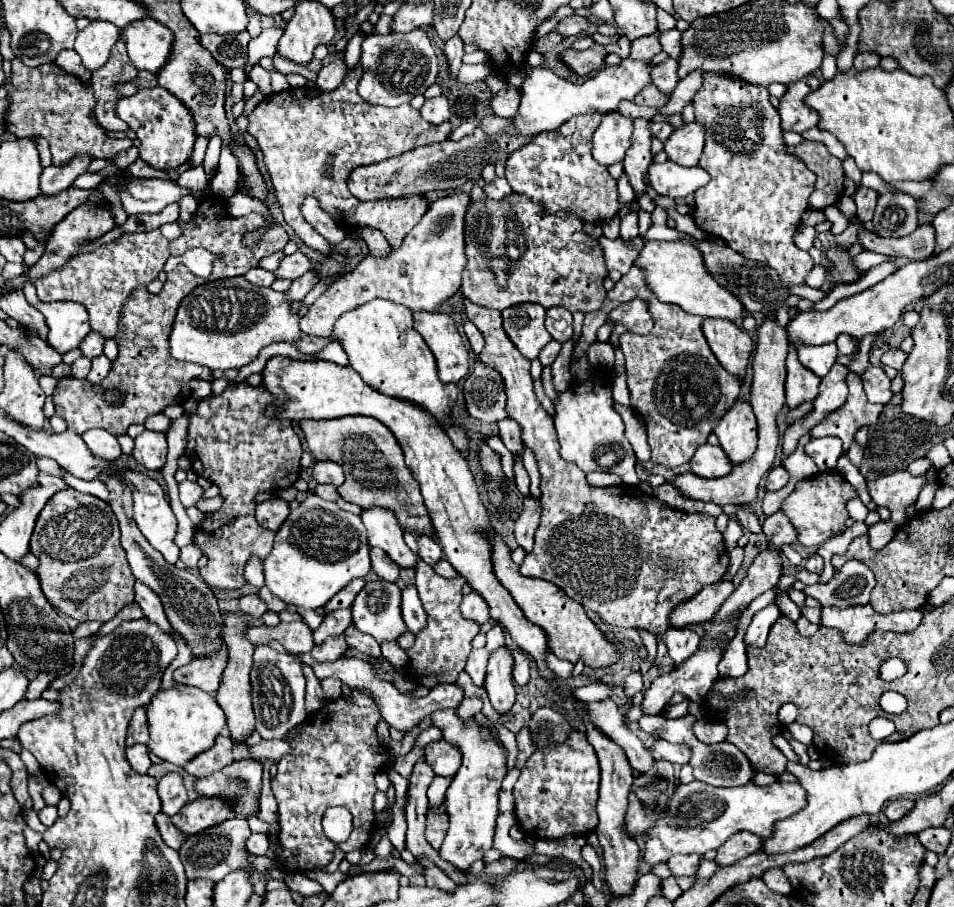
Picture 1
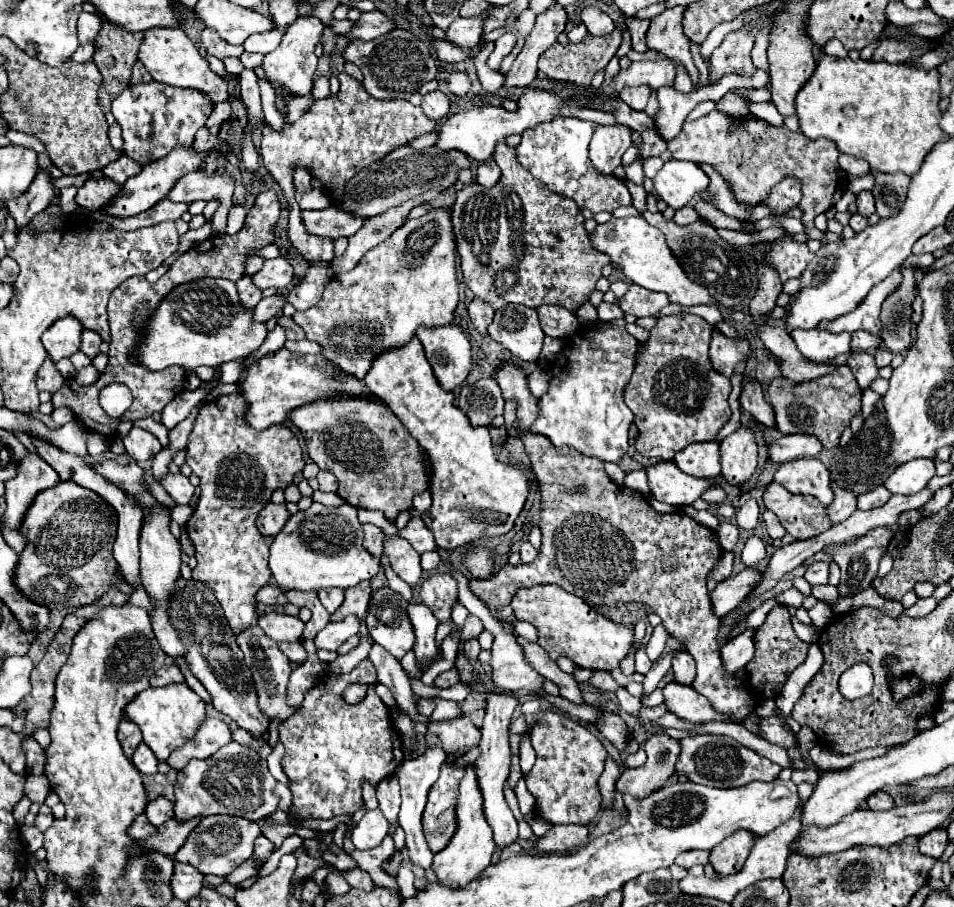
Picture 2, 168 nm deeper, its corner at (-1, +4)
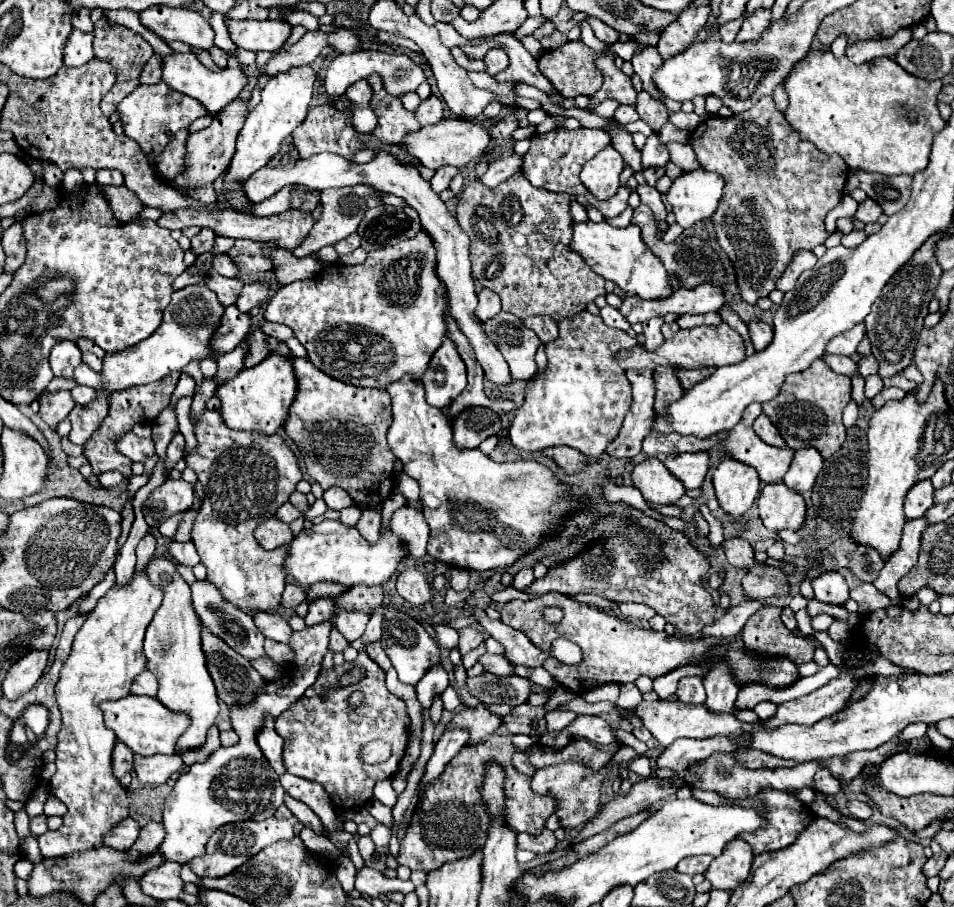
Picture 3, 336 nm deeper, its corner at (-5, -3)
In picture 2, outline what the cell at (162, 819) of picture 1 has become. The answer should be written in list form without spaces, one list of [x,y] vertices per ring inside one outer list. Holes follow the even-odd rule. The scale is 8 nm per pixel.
[[[144,815],[136,817],[136,821],[128,827],[128,835],[132,839],[142,839],[142,837],[148,837],[148,835],[154,835],[154,833],[156,833],[156,827],[152,827]]]

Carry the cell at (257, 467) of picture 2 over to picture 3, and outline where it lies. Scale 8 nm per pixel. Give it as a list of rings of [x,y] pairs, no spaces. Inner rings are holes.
[[[206,410],[194,432],[198,438],[198,450],[194,454],[186,454],[184,460],[186,466],[196,472],[198,480],[204,486],[204,502],[192,526],[192,542],[200,554],[202,564],[208,568],[206,580],[220,590],[226,602],[234,604],[248,616],[254,616],[256,612],[276,612],[280,608],[280,596],[286,586],[282,568],[286,546],[264,550],[254,538],[254,528],[258,526],[258,520],[268,520],[270,516],[274,516],[276,510],[284,502],[288,502],[290,494],[296,490],[296,484],[302,480],[298,458],[280,436],[262,436],[256,432],[232,430],[224,424],[220,412]]]

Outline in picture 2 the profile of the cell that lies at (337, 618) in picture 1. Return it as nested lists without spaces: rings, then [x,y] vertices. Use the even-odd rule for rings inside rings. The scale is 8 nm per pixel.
[[[362,581],[360,585],[344,591],[344,603],[332,615],[332,621],[340,621],[348,615],[364,617],[366,609],[368,609],[368,603],[370,603],[370,581]]]

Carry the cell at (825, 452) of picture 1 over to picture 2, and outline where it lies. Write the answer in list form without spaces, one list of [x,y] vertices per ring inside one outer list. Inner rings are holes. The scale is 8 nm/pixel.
[[[786,435],[766,443],[770,463],[786,463],[800,457],[818,457],[822,443],[812,435]]]

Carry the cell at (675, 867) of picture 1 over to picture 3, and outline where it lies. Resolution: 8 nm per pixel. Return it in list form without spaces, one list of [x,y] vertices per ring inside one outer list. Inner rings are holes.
[[[690,856],[690,858],[684,858],[676,870],[682,872],[682,874],[688,874],[688,876],[694,876],[694,874],[704,874],[708,870],[712,862],[712,856]]]

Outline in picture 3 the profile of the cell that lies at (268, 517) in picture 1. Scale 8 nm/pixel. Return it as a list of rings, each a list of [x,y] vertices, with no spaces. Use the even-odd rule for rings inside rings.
[[[272,516],[254,530],[254,536],[264,550],[274,550],[278,546],[288,544],[288,540],[292,540],[292,530],[286,522]]]

